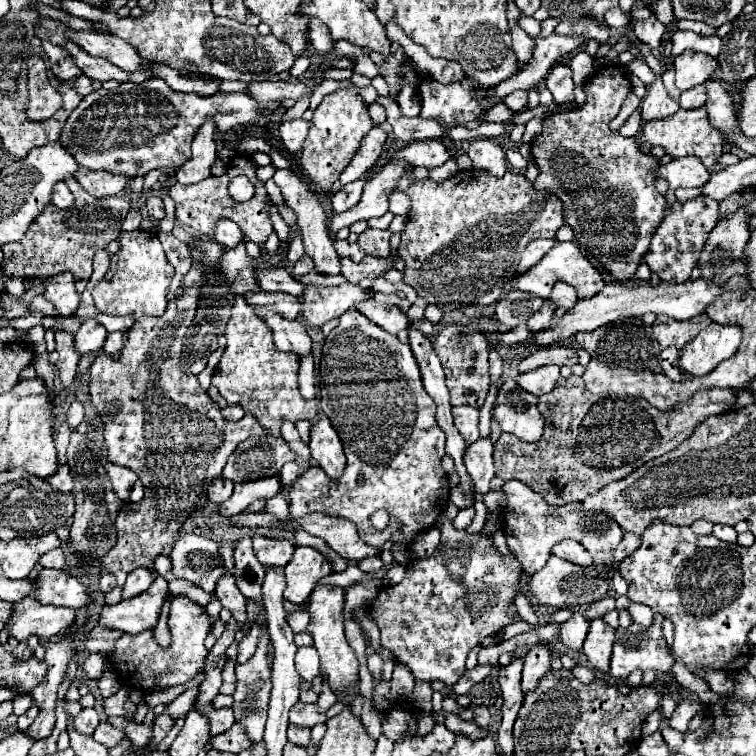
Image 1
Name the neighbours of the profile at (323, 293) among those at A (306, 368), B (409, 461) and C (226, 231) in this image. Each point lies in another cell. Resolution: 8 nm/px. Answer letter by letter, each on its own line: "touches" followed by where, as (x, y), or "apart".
A: apart
B: touches (345, 311)
C: apart

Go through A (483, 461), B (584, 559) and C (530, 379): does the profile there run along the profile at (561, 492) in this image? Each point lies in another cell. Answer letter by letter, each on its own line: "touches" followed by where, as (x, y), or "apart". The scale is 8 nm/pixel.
A: touches (493, 460)
B: apart
C: touches (552, 389)

